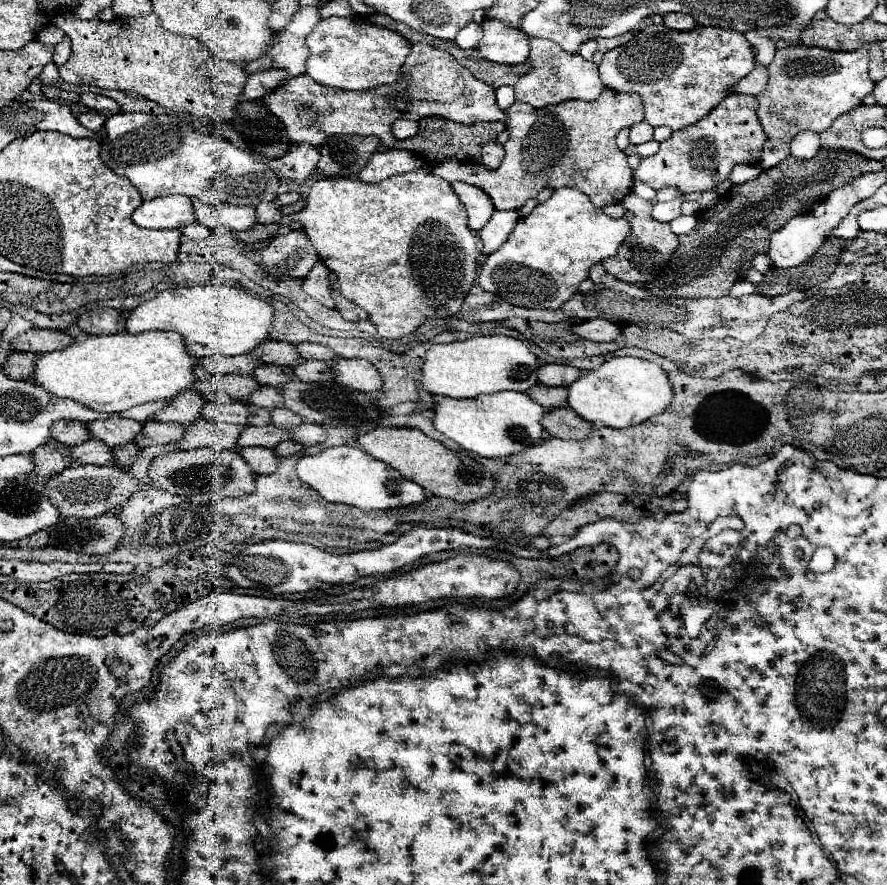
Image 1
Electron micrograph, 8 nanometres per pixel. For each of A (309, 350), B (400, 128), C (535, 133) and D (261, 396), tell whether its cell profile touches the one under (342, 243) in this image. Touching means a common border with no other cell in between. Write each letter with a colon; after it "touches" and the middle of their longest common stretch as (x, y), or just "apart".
A: apart
B: apart
C: touches (440, 177)
D: apart

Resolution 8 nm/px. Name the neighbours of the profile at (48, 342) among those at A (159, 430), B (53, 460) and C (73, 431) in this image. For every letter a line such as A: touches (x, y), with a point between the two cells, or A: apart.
A: apart
B: apart
C: apart

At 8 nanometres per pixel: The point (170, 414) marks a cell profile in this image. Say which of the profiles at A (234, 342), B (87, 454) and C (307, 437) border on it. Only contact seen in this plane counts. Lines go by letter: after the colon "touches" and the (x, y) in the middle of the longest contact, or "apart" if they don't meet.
A: apart
B: apart
C: apart

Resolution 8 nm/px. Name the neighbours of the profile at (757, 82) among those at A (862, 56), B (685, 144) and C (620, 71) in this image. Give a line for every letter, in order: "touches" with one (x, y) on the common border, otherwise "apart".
A: touches (765, 83)
B: touches (744, 93)
C: touches (741, 79)

